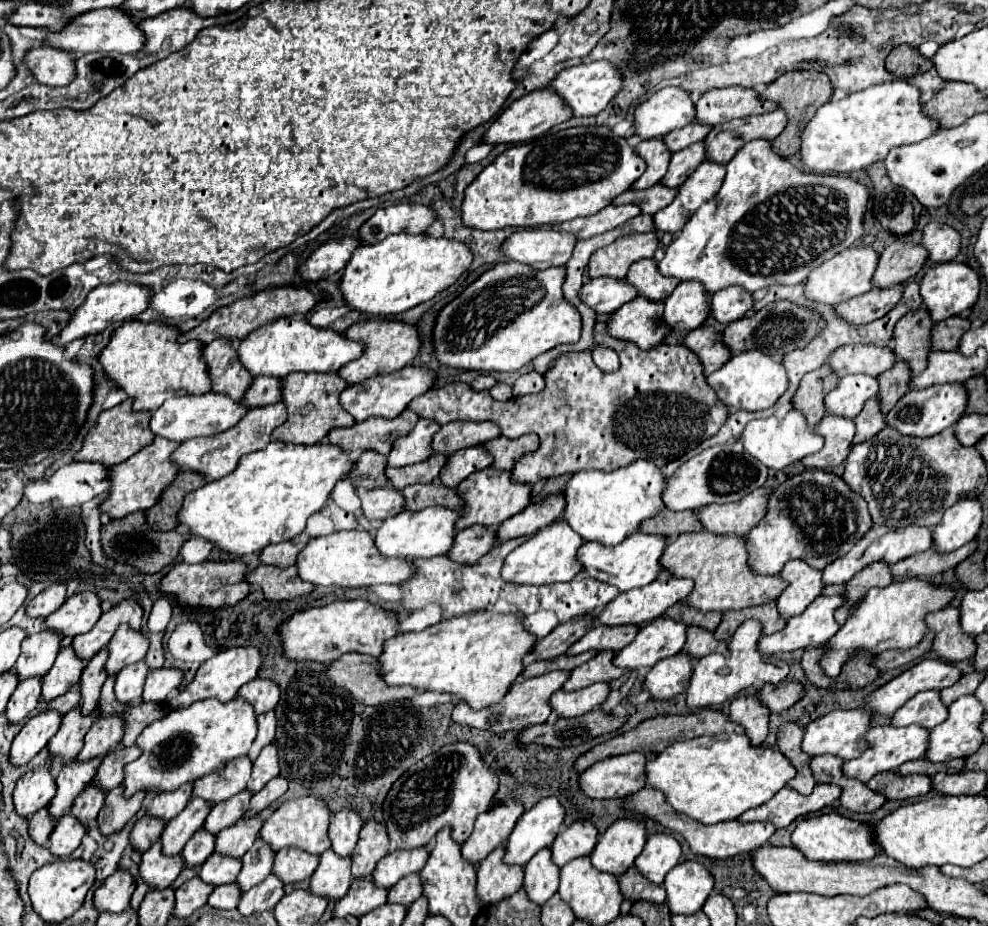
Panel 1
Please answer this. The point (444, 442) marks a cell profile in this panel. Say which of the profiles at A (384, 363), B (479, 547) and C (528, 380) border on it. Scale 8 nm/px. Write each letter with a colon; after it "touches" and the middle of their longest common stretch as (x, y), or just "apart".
A: apart
B: apart
C: apart

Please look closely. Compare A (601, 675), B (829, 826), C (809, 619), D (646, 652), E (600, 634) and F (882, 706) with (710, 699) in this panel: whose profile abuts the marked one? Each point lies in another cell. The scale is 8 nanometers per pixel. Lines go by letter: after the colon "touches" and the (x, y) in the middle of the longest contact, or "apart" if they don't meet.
A: apart
B: apart
C: touches (759, 648)
D: apart
E: apart
F: apart

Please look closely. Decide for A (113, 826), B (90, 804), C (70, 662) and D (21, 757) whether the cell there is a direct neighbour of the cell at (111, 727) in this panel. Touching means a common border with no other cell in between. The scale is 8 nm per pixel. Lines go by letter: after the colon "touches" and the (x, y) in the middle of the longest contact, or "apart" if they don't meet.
A: apart
B: apart
C: apart
D: apart

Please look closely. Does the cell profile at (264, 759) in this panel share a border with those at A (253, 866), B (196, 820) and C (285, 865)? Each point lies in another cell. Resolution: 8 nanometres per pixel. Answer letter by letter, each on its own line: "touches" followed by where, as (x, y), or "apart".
A: apart
B: apart
C: apart

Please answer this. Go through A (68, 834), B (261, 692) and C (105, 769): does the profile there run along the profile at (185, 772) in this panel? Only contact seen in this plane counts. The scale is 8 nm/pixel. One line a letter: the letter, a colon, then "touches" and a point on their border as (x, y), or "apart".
A: apart
B: touches (248, 702)
C: touches (132, 760)

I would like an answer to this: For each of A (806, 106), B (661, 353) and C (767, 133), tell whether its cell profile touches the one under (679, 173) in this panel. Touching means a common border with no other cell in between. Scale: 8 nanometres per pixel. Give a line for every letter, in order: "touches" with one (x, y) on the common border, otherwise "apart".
A: apart
B: apart
C: touches (705, 150)

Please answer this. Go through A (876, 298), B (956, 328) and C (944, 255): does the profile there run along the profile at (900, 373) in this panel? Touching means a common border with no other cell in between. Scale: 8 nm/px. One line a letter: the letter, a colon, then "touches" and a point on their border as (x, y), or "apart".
A: apart
B: apart
C: apart

